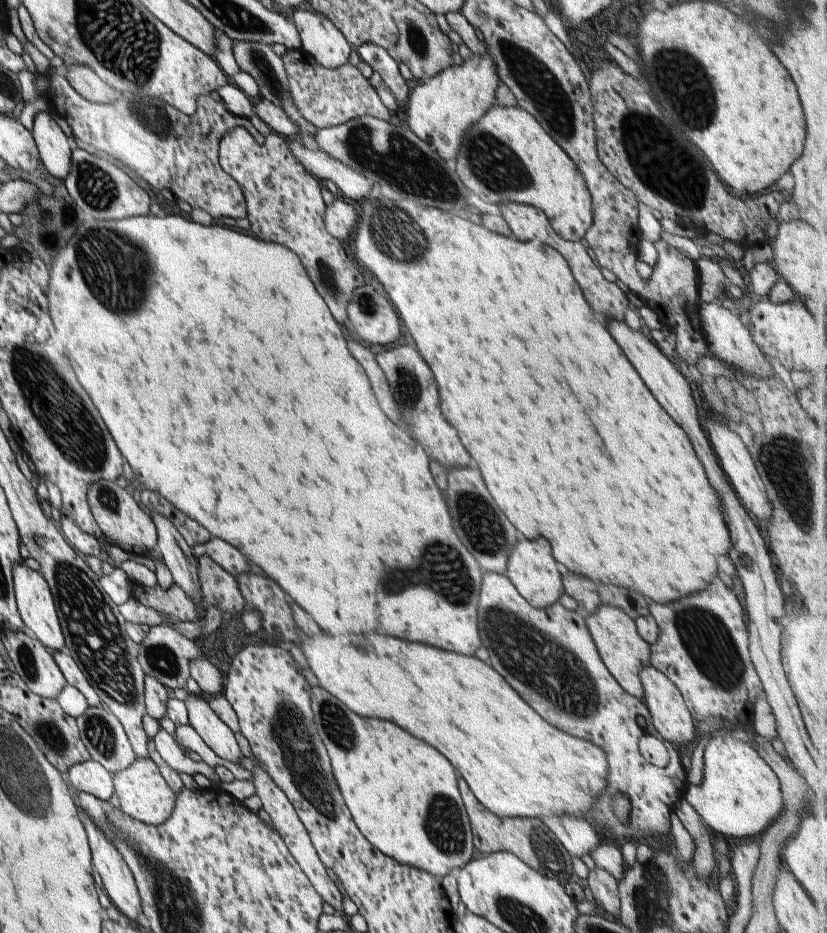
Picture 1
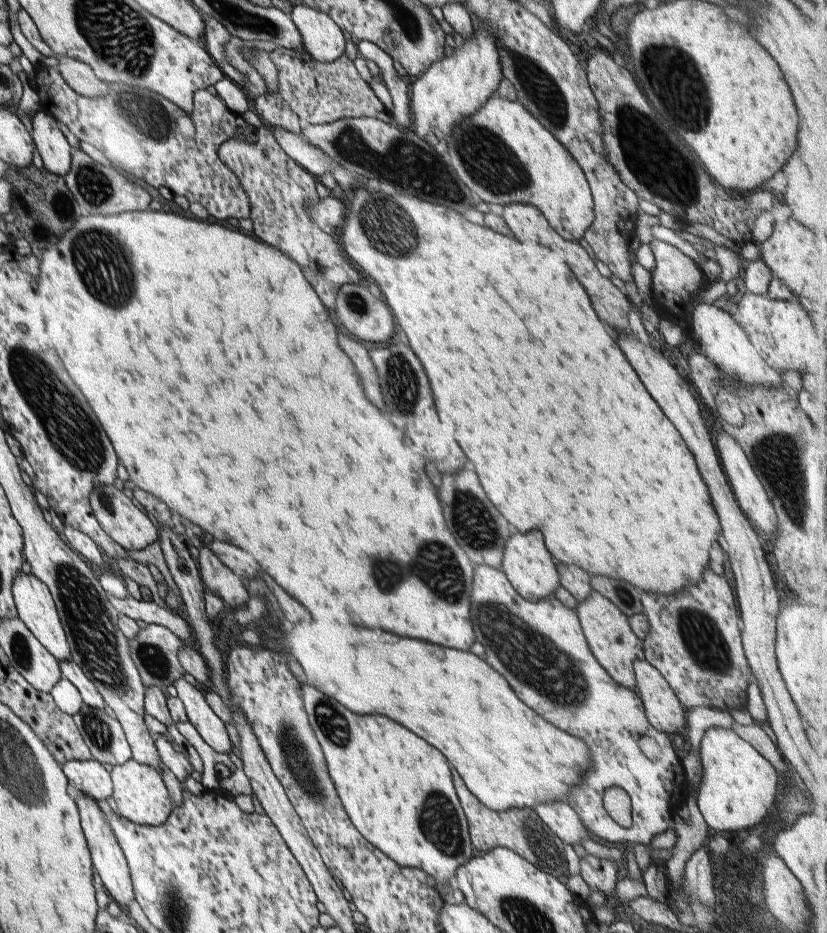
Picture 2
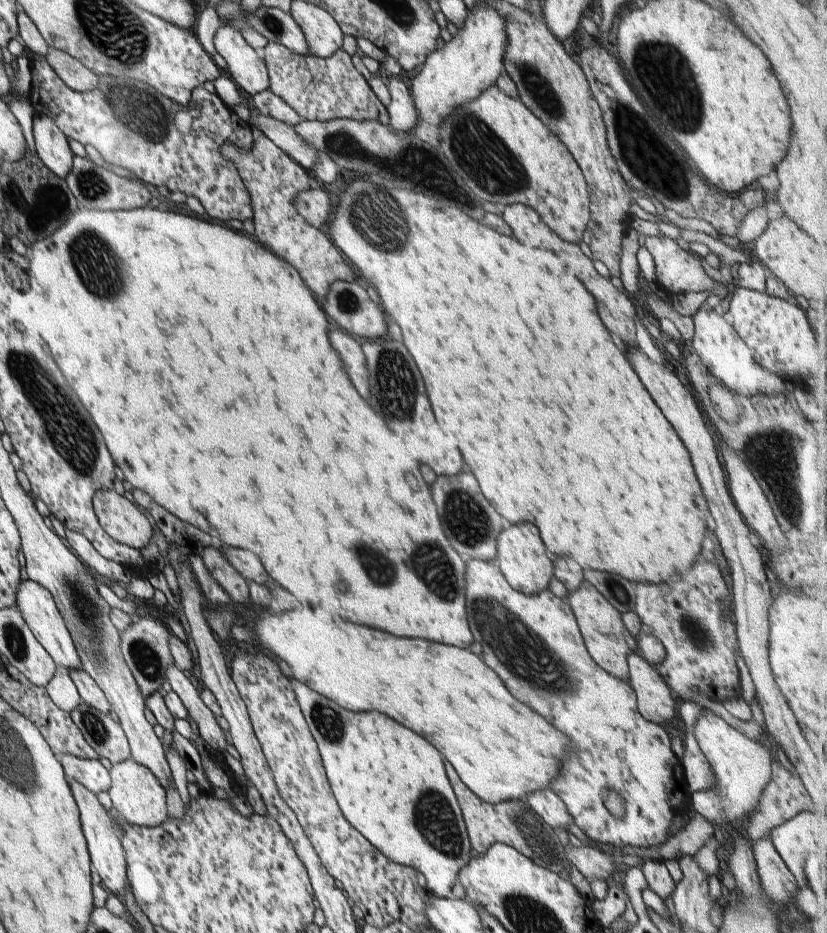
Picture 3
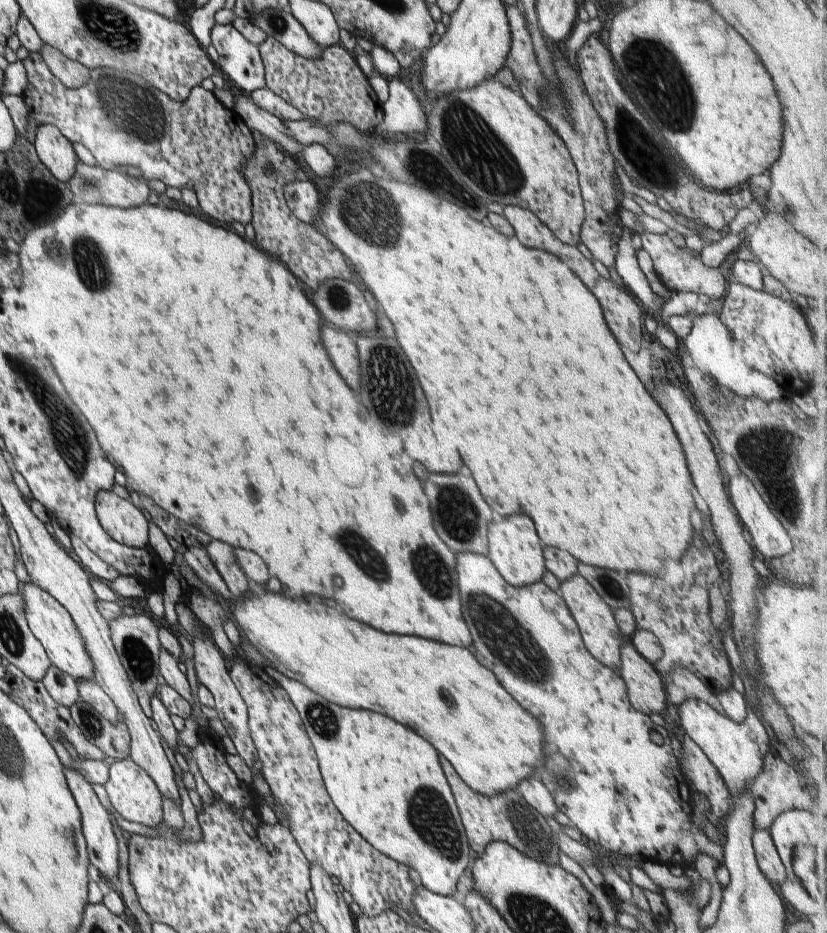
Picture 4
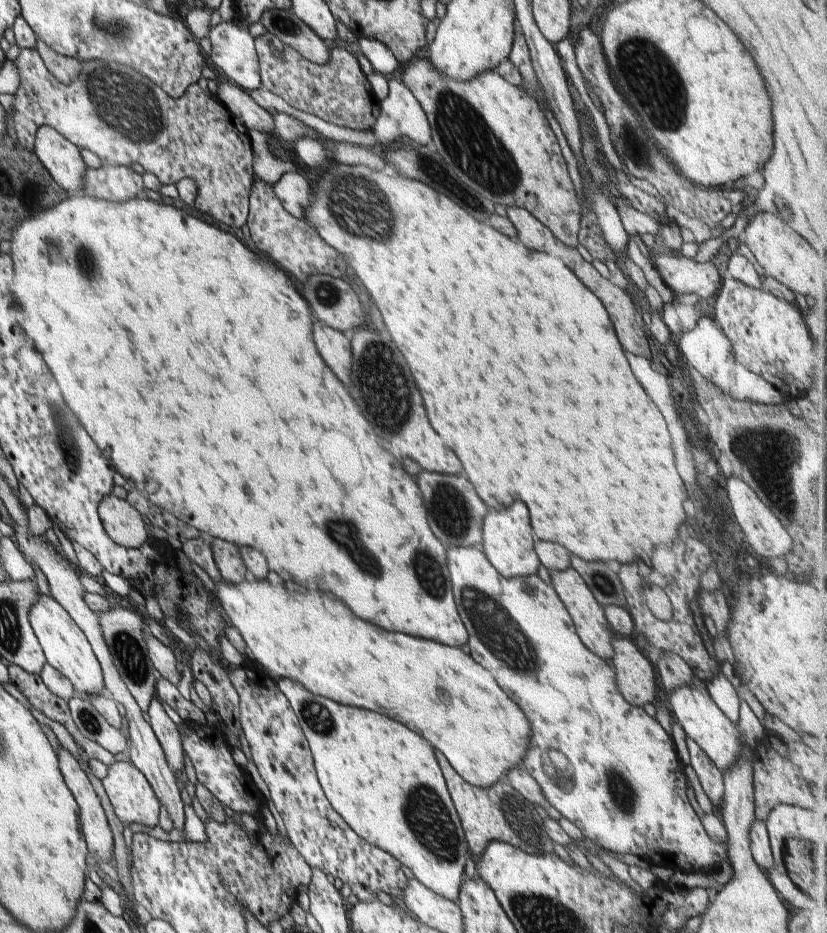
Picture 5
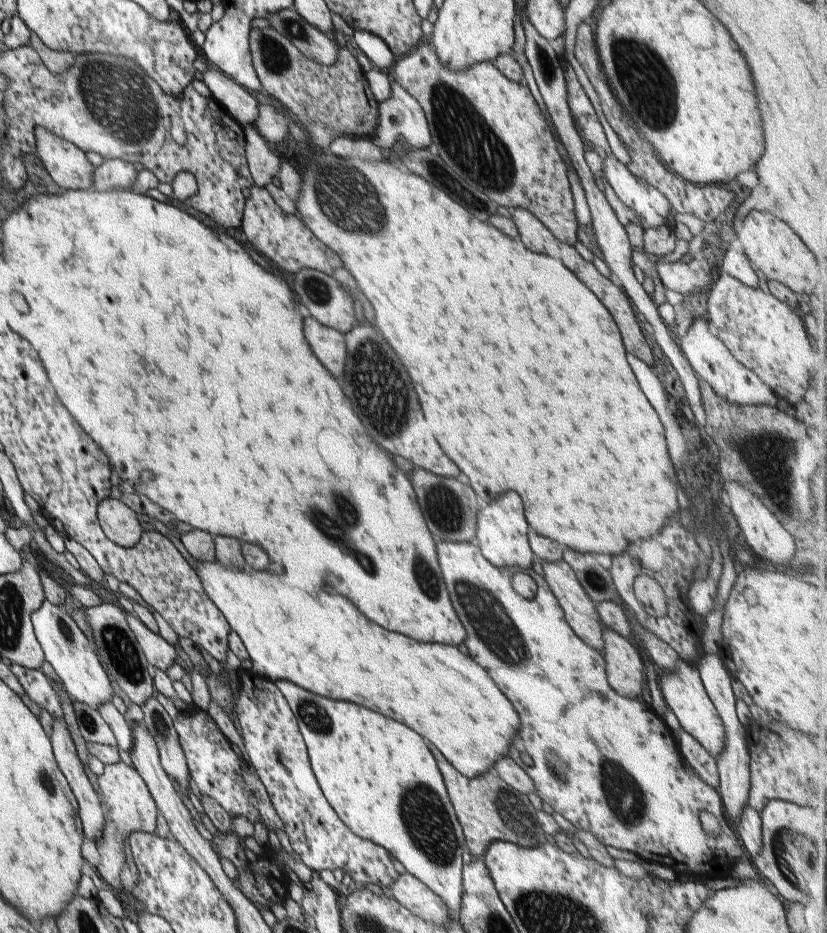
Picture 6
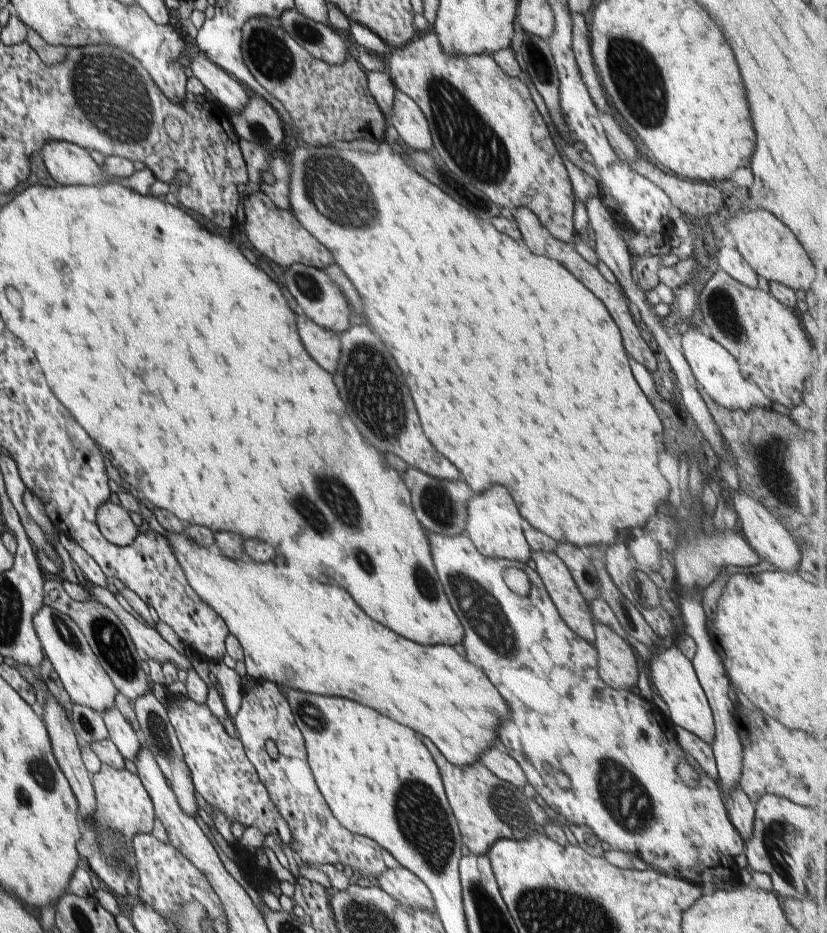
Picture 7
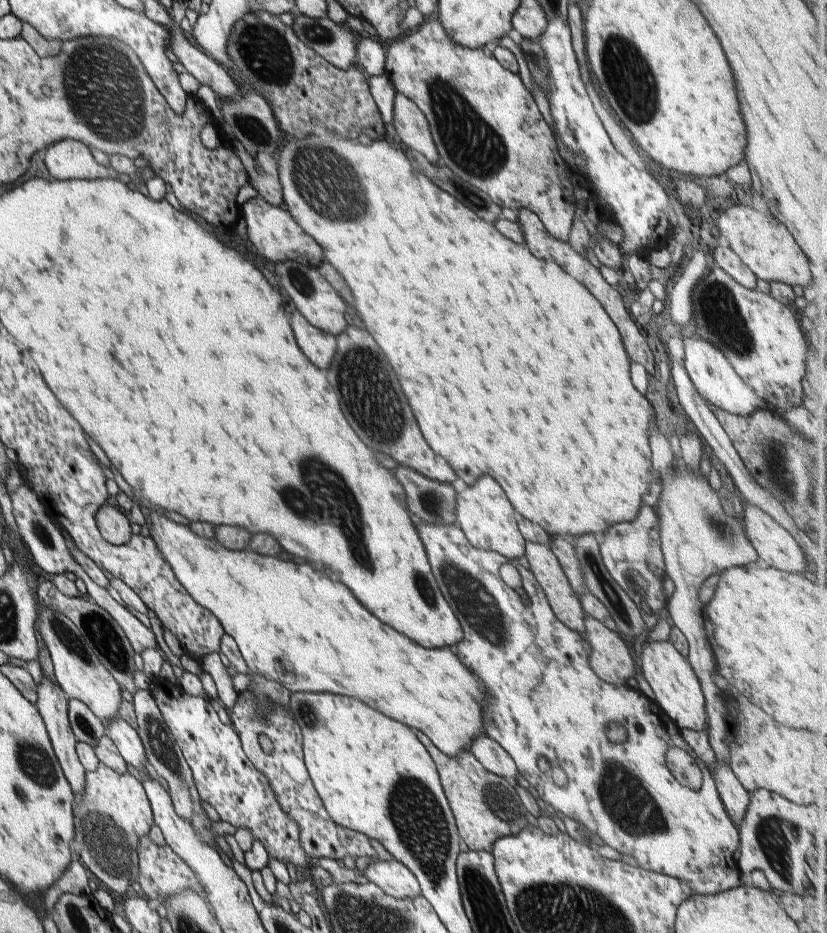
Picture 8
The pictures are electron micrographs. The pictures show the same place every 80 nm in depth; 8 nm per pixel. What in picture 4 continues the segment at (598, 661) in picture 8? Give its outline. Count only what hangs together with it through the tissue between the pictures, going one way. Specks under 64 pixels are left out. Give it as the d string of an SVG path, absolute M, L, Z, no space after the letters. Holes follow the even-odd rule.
M629 640L620 648L618 674L626 684L630 704L645 715L671 709L662 676L637 650Z

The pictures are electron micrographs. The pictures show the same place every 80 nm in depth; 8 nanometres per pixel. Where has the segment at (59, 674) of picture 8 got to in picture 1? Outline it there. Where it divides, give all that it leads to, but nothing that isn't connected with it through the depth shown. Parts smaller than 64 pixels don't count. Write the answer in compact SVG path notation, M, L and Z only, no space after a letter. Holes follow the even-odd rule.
M25 562L18 563L13 566L13 589L15 590L17 609L21 619L36 634L36 638L46 648L52 648L54 651L66 650L65 638L60 626L57 608L54 604L54 597L50 592L50 585L43 577L43 574L40 571L29 568Z

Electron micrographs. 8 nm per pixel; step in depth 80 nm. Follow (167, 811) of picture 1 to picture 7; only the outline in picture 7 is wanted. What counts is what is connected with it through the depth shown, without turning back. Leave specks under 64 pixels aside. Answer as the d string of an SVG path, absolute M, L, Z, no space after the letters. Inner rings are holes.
M103 764L100 772L93 774L91 781L97 808L89 819L79 820L82 844L78 844L78 848L82 848L82 863L90 872L96 872L98 880L102 880L102 884L106 884L112 892L124 896L127 894L126 881L136 868L133 838L140 833L152 832L156 819L155 808L140 777L128 769Z

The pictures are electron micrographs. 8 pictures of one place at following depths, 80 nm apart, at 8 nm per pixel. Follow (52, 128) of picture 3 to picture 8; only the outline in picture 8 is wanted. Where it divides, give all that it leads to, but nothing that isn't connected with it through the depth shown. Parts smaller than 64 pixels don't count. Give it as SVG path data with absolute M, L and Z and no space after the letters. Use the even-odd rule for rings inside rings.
M64 139L49 144L42 156L50 174L59 181L118 178L114 169L100 165L80 141Z

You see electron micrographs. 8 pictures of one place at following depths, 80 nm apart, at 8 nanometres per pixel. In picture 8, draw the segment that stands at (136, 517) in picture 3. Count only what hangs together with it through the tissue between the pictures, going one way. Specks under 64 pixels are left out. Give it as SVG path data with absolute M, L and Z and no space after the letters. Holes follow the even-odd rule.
M102 505L95 514L95 521L104 540L113 545L126 544L137 530L122 509Z

